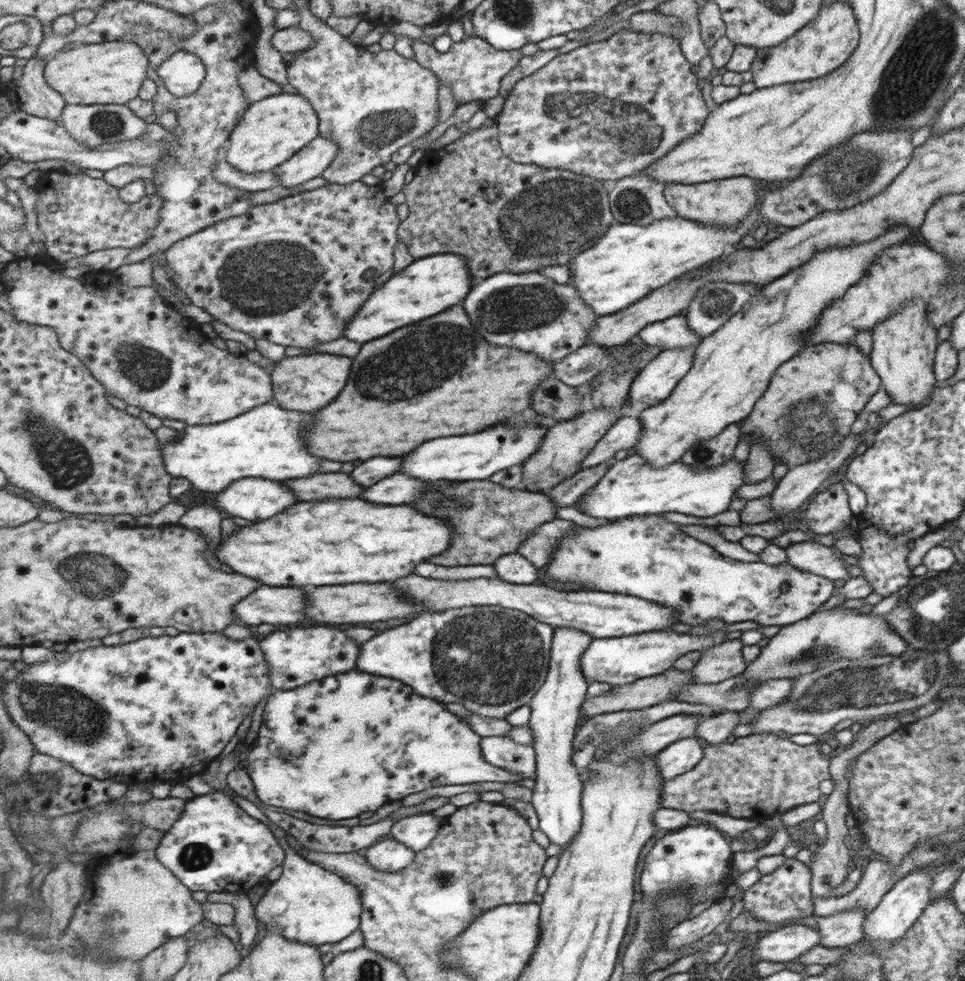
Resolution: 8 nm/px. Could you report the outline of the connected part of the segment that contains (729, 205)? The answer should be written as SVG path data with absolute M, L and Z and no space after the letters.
M745 176L731 178L731 180L713 180L713 184L711 182L689 184L689 186L687 184L664 184L663 197L677 217L695 220L703 226L711 226L711 224L733 226L739 220L743 220L747 212L751 210L751 204L757 202L755 182Z

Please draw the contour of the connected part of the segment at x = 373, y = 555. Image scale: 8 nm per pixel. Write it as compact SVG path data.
M319 500L299 502L287 512L275 516L275 520L263 520L249 528L241 528L221 548L219 558L233 570L257 578L269 586L335 586L351 582L391 582L413 572L419 562L441 555L451 534L452 526L439 518L423 516L409 506L383 506L365 500Z

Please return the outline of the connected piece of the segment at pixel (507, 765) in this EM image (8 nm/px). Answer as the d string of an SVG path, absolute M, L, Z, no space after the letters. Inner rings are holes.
M505 736L481 738L482 756L489 764L514 772L523 779L534 779L534 747L523 746Z

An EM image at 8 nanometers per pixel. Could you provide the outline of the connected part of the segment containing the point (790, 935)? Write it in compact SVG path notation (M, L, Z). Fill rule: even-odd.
M785 925L755 939L752 958L753 962L789 962L813 945L819 945L817 930L806 925Z

